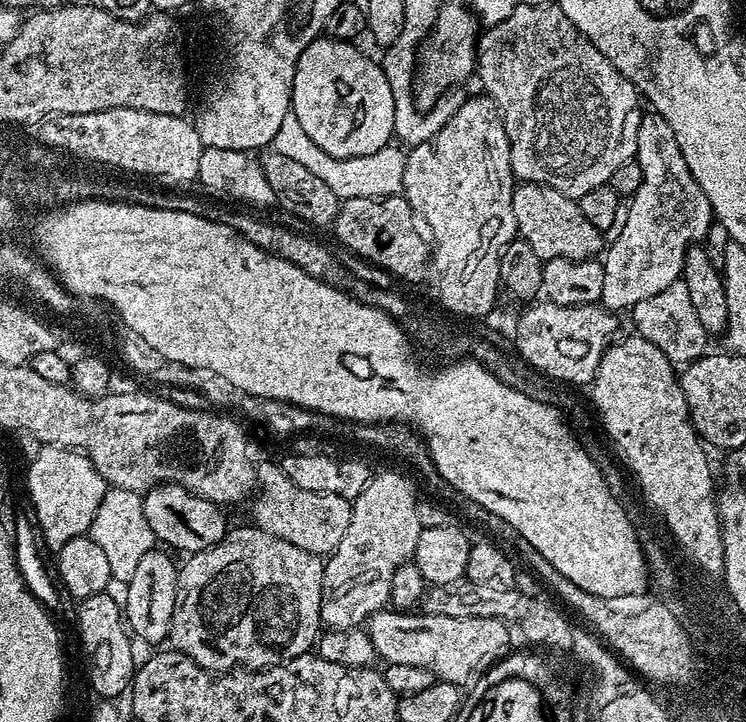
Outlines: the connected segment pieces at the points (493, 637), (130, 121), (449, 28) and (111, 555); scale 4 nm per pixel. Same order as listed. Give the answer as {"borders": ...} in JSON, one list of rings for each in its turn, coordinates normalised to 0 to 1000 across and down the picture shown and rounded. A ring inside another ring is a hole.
{"borders":[[[[511,845],[495,853],[491,874],[504,907],[520,920],[566,922],[576,928],[594,946],[621,949],[621,942],[631,943],[650,922],[664,920],[672,910],[681,907],[681,864],[668,856],[603,856],[602,853],[576,853],[552,848]]],[[[149,150],[121,158],[66,161],[51,173],[52,193],[66,205],[78,205],[109,222],[146,227],[194,247],[263,249],[271,201],[261,170],[247,161],[206,158],[178,150]]],[[[611,3],[611,6],[595,6],[591,4],[584,14],[584,28],[580,29],[579,37],[574,44],[571,54],[564,60],[560,68],[560,93],[558,96],[558,109],[555,112],[555,137],[558,141],[558,148],[564,152],[572,152],[579,150],[580,145],[584,144],[584,137],[591,133],[595,127],[610,123],[613,119],[617,119],[617,115],[621,114],[622,109],[626,108],[627,104],[634,104],[635,96],[641,89],[641,43],[638,44],[638,39],[641,40],[641,29],[634,21],[634,18],[629,17],[627,11],[619,3]]],[[[146,675],[141,680],[137,695],[131,701],[131,712],[126,712],[121,741],[123,748],[131,751],[131,758],[137,760],[137,769],[147,783],[150,801],[170,805],[177,802],[185,778],[210,752],[209,741],[201,734],[201,723],[196,723],[192,686],[151,675]]]]}

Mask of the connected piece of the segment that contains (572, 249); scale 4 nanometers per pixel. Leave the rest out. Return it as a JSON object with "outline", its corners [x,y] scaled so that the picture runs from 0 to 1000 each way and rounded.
{"outline":[[[697,252],[688,259],[686,284],[696,331],[709,337],[724,360],[787,360],[806,353],[812,338],[811,328],[787,306],[786,296],[780,296],[776,281],[768,273],[725,255]]]}

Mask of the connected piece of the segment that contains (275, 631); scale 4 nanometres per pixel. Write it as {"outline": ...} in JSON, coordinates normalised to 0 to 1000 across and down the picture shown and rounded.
{"outline":[[[342,729],[332,731],[316,731],[300,738],[299,745],[273,765],[259,765],[251,771],[247,784],[240,788],[240,803],[237,806],[236,838],[232,845],[231,871],[228,892],[235,902],[249,906],[267,925],[275,925],[277,931],[286,934],[299,934],[316,927],[322,928],[358,928],[381,920],[386,914],[393,914],[401,909],[414,907],[420,902],[426,885],[426,877],[432,870],[429,856],[429,835],[434,821],[434,776],[421,769],[418,765],[405,762],[394,756],[386,748],[373,745],[357,734]]]}

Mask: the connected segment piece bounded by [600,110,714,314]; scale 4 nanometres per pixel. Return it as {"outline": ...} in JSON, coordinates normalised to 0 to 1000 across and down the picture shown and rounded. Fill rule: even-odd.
{"outline":[[[878,152],[870,154],[870,161],[867,157],[858,162],[850,220],[861,235],[861,253],[840,278],[839,313],[834,313],[828,325],[819,328],[807,355],[810,378],[804,421],[822,435],[831,435],[835,427],[836,431],[846,429],[861,413],[887,407],[893,396],[913,386],[916,360],[922,345],[937,339],[942,334],[938,331],[948,324],[949,314],[956,314],[957,310],[952,280],[946,269],[941,269],[941,258],[936,258],[930,241],[925,241],[925,230],[920,230],[920,219],[914,219],[903,180],[898,180],[898,169],[893,169],[893,163],[887,163]]]}

